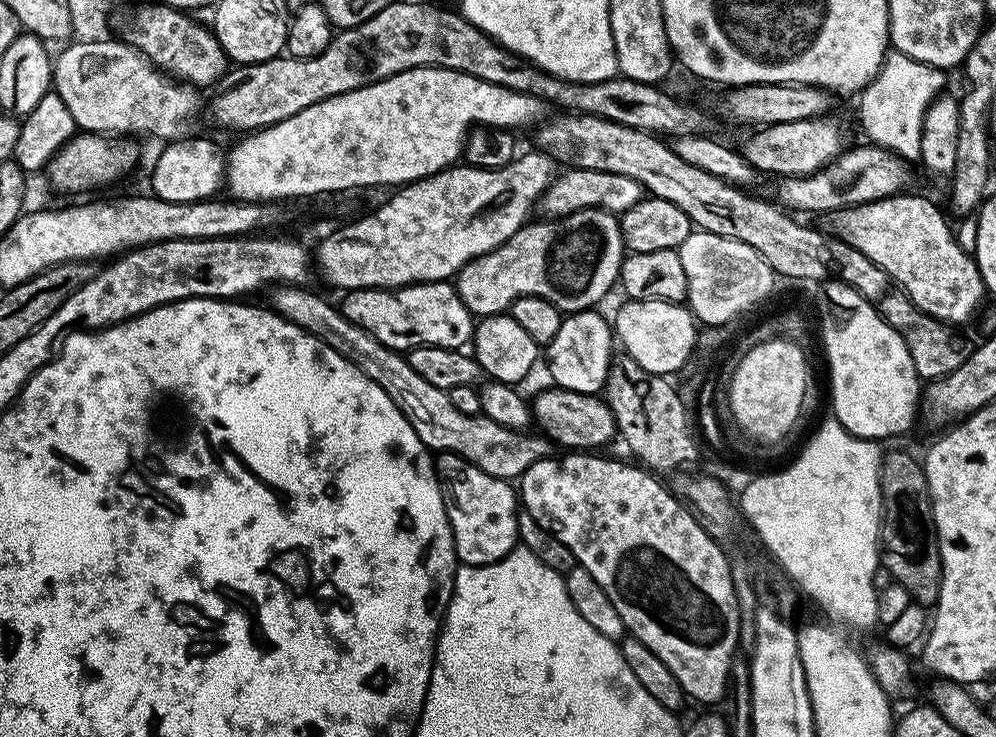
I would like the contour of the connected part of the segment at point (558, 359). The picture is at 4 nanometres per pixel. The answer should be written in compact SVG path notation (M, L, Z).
M589 310L587 312L573 312L565 315L558 326L558 334L546 346L548 352L548 372L552 375L551 383L558 388L574 390L585 394L596 394L603 389L608 382L608 373L614 359L614 328L600 310Z

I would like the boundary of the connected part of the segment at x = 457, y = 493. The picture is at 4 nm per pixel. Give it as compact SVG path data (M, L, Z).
M442 452L435 457L436 479L440 481L440 493L446 506L452 537L456 543L456 558L461 565L493 564L518 544L518 492L507 480L499 480L486 470L474 466L453 452Z

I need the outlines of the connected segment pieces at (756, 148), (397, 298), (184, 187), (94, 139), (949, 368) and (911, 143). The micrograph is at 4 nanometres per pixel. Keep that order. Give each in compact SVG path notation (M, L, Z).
M817 117L814 120L799 120L798 122L782 122L781 124L770 124L759 129L757 136L752 136L742 147L742 155L750 166L756 168L757 173L764 172L771 178L783 178L785 176L810 176L825 168L825 166L836 159L845 151L844 132L840 124L832 118Z
M435 280L425 284L406 284L402 288L354 288L347 293L342 303L342 311L354 326L362 326L378 338L386 346L396 349L397 352L407 353L410 348L417 348L423 344L437 344L443 348L463 349L471 341L474 331L474 317L456 293L455 283L446 280Z
M195 136L173 140L161 147L164 149L152 164L151 195L166 202L198 202L213 199L219 193L216 191L225 187L225 149L220 149L214 141L204 136Z
M77 134L67 140L48 163L46 177L56 192L88 192L103 184L120 180L140 160L140 148L135 139L117 138L112 134Z
M899 287L892 289L878 300L881 316L890 327L898 330L902 342L906 342L906 350L910 350L910 359L914 361L916 372L921 381L939 380L941 376L950 375L955 368L962 366L970 355L970 347L960 336L955 336L953 325L943 324L938 318L926 314L918 306L912 304L912 299Z
M891 49L884 57L878 75L859 95L860 124L876 147L914 162L919 159L922 144L922 126L926 110L939 95L945 91L947 73L940 68L931 67L910 58L901 51Z

